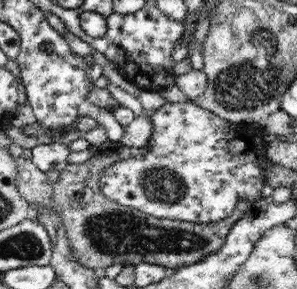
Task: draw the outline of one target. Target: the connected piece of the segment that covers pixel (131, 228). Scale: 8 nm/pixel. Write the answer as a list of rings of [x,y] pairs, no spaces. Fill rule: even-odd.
[[[118,146],[115,151],[105,156],[93,156],[87,161],[82,162],[82,164],[68,164],[64,170],[59,172],[59,179],[51,183],[54,211],[62,220],[71,251],[74,253],[74,258],[78,261],[78,264],[99,271],[112,266],[112,264],[136,266],[140,263],[148,263],[168,267],[174,272],[176,269],[197,263],[199,260],[206,258],[210,253],[215,253],[225,243],[226,235],[230,228],[233,227],[233,224],[242,220],[242,216],[250,210],[252,203],[244,200],[244,202],[238,202],[232,216],[228,216],[224,220],[208,224],[194,224],[146,215],[134,208],[126,207],[109,200],[101,190],[98,190],[98,173],[104,170],[106,166],[110,166],[110,164],[118,162],[122,158],[142,157],[148,153],[148,150],[146,147],[128,148],[128,146]]]

